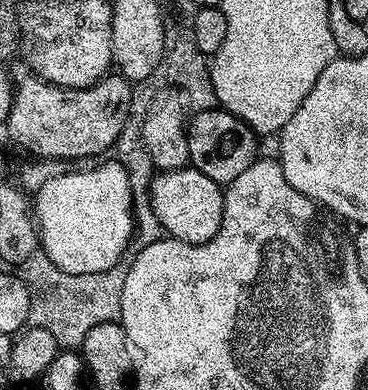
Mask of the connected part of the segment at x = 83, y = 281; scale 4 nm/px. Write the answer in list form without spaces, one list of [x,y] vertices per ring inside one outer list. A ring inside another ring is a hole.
[[[35,254],[26,261],[24,270],[31,298],[27,323],[51,332],[59,347],[77,349],[92,326],[119,319],[120,294],[126,277],[121,267],[109,268],[100,274],[68,274],[57,268],[45,254]]]

